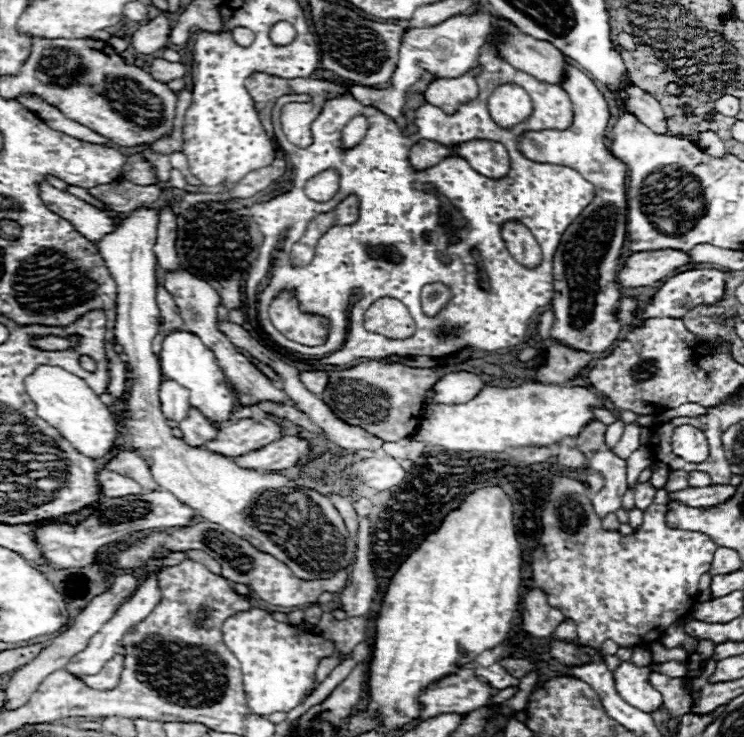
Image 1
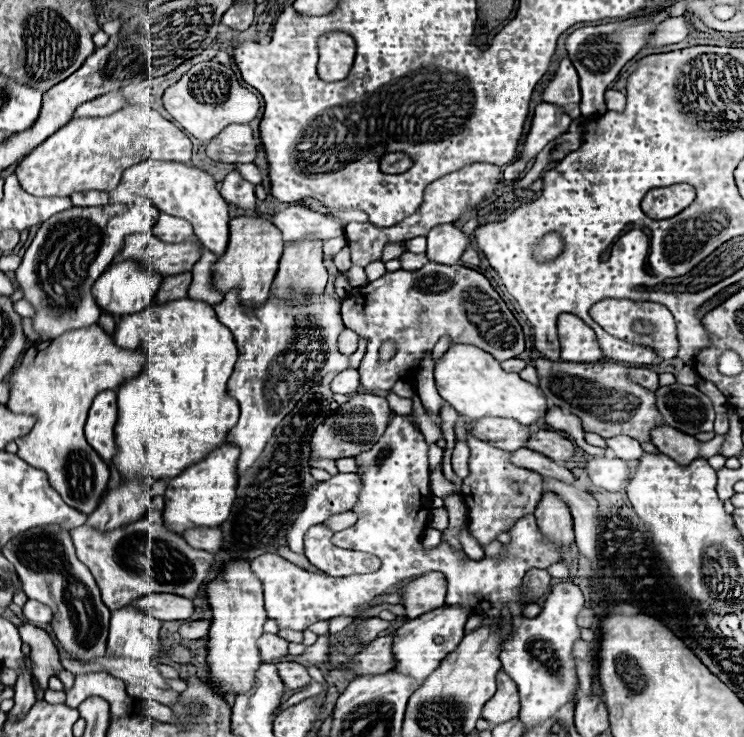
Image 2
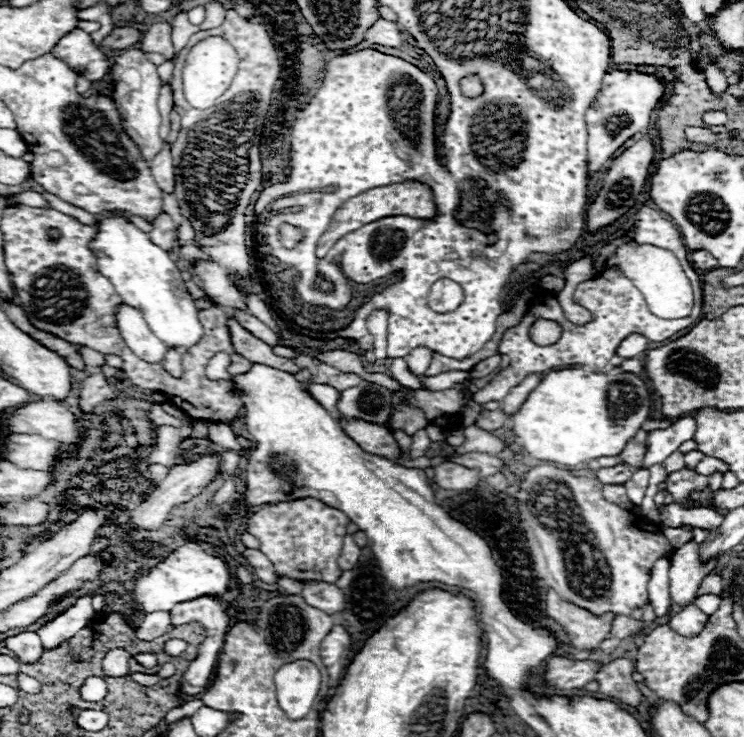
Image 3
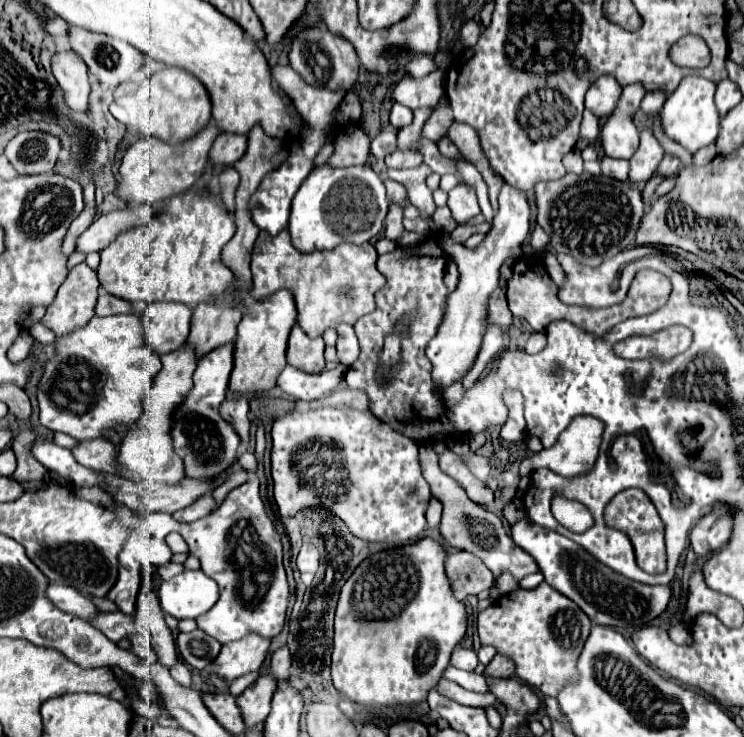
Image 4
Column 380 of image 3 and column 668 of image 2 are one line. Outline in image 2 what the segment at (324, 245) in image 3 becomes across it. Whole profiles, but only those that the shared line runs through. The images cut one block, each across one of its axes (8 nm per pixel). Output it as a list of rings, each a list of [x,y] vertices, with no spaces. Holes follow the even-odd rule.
[[[676,184],[666,188],[656,188],[656,194],[646,196],[646,214],[654,220],[666,220],[680,214],[696,198],[696,190],[690,184]]]

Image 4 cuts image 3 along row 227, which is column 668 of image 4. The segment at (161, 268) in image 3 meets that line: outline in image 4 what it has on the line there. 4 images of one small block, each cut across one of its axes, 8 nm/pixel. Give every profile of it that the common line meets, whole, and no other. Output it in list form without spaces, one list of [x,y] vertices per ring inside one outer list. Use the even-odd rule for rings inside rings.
[[[686,76],[678,88],[668,96],[660,116],[662,116],[662,128],[664,132],[674,138],[678,144],[682,144],[688,152],[696,152],[704,146],[710,146],[716,142],[720,132],[720,112],[714,104],[714,92],[716,84],[702,78],[702,76]]]

